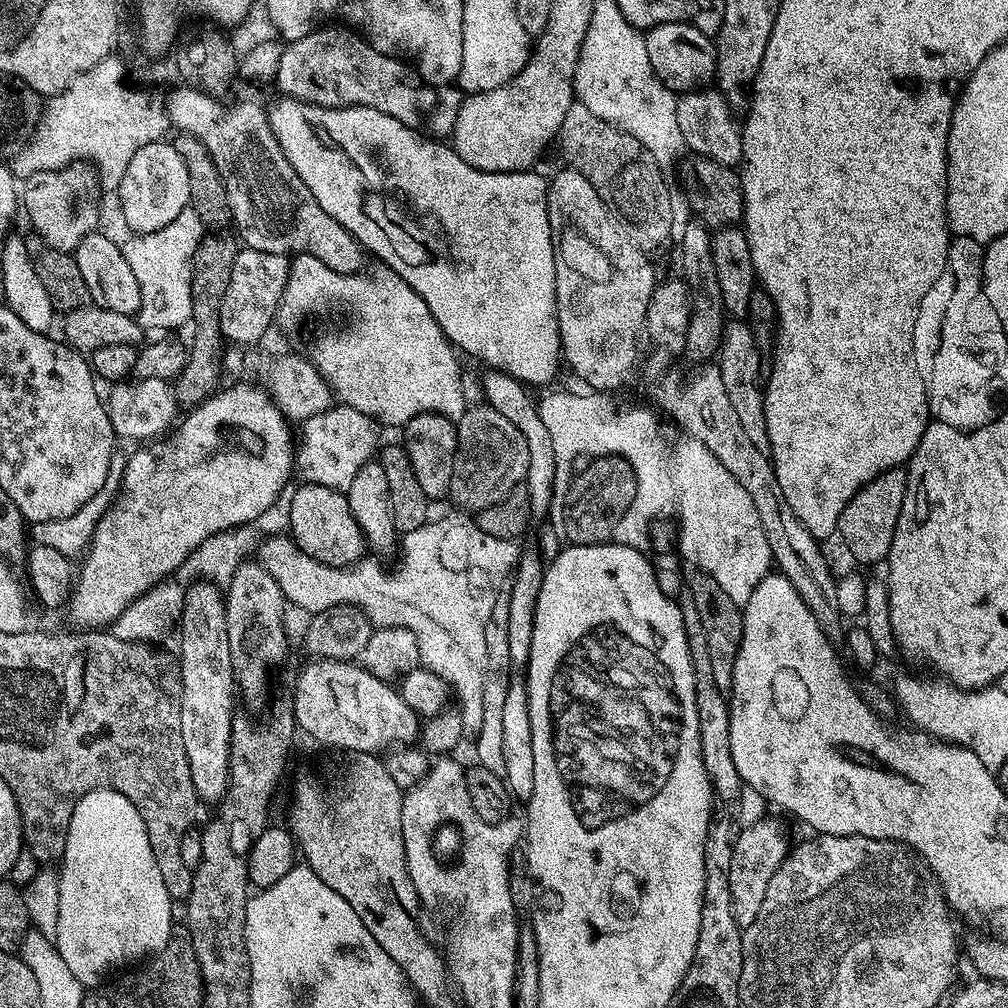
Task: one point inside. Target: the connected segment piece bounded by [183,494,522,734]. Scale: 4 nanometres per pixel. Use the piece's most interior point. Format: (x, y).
(444, 588)

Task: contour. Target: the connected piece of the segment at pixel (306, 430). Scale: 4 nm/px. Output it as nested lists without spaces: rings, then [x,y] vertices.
[[[333,406],[324,413],[315,414],[298,428],[298,443],[294,448],[295,475],[300,475],[299,479],[305,484],[347,493],[350,482],[354,482],[354,474],[377,455],[376,428],[375,419],[347,406]]]

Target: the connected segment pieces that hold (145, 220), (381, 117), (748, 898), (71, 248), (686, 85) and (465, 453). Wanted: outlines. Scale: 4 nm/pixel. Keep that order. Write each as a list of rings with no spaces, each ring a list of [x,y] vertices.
[[[159,140],[142,146],[138,154],[130,158],[126,174],[122,174],[118,195],[120,212],[133,233],[153,232],[170,226],[190,204],[190,174],[186,174],[186,162],[182,154],[178,154],[175,143]]]
[[[280,98],[273,108],[267,109],[268,121],[274,130],[274,138],[278,138],[278,146],[282,146],[282,150],[286,154],[286,158],[290,162],[290,166],[294,166],[294,170],[298,174],[298,178],[302,178],[302,182],[306,182],[306,186],[310,186],[310,194],[314,194],[314,198],[318,202],[318,206],[322,206],[322,210],[326,210],[326,214],[330,214],[330,218],[334,218],[334,222],[338,222],[345,230],[350,233],[356,240],[356,243],[364,249],[365,253],[371,254],[375,259],[381,260],[388,266],[390,270],[394,270],[402,278],[405,279],[410,287],[418,292],[429,304],[430,312],[437,319],[438,326],[444,331],[446,339],[455,346],[463,355],[473,356],[476,360],[488,364],[489,369],[497,372],[505,372],[507,376],[512,376],[525,386],[533,386],[532,384],[548,384],[552,380],[552,375],[559,370],[560,364],[562,368],[562,349],[560,347],[560,327],[558,326],[558,318],[556,317],[556,271],[554,270],[554,246],[552,245],[552,231],[550,230],[550,214],[548,213],[548,185],[549,177],[543,176],[537,170],[525,170],[522,172],[487,172],[486,170],[478,170],[474,166],[470,166],[470,162],[466,162],[456,149],[447,143],[439,144],[436,140],[431,140],[428,136],[423,136],[420,130],[406,126],[402,122],[398,122],[398,118],[390,118],[390,114],[382,114],[382,110],[374,110],[370,106],[350,106],[349,108],[324,108],[321,104],[307,104],[304,100],[293,100],[291,98]]]
[[[766,816],[754,826],[743,827],[736,837],[733,857],[730,860],[730,888],[732,909],[736,924],[741,928],[748,927],[758,916],[770,879],[778,866],[790,852],[788,834],[785,826],[778,820]]]
[[[84,162],[55,168],[53,172],[35,172],[22,184],[22,208],[28,211],[28,220],[36,232],[44,236],[43,243],[60,252],[75,253],[83,239],[97,231],[100,220],[101,185],[95,167]]]
[[[659,24],[644,32],[644,41],[650,66],[671,92],[683,94],[704,90],[715,81],[716,46],[713,37],[702,34],[702,30],[689,24]]]
[[[484,402],[468,406],[455,426],[456,457],[454,458],[454,474],[450,478],[450,500],[453,500],[460,508],[469,508],[472,514],[479,514],[483,508],[489,508],[502,502],[512,489],[523,485],[528,465],[526,442],[518,430],[518,426],[514,426],[514,422],[510,422],[510,418],[498,414],[498,410],[488,407]]]

